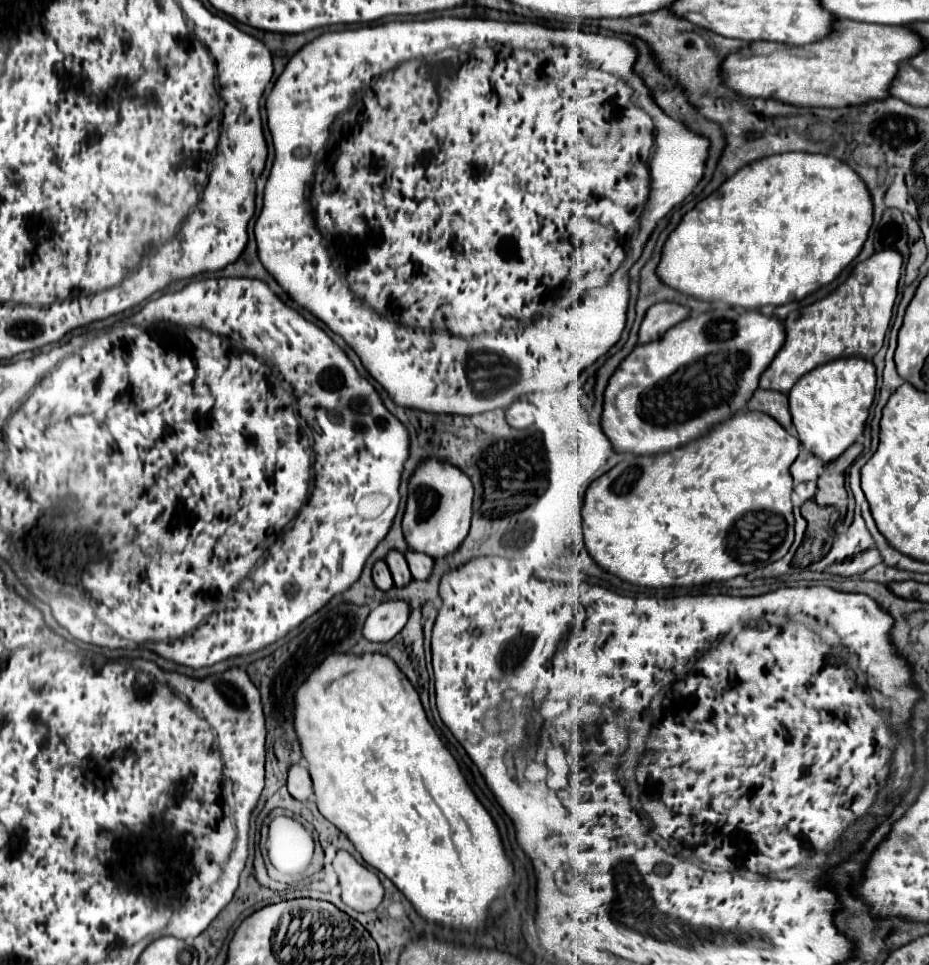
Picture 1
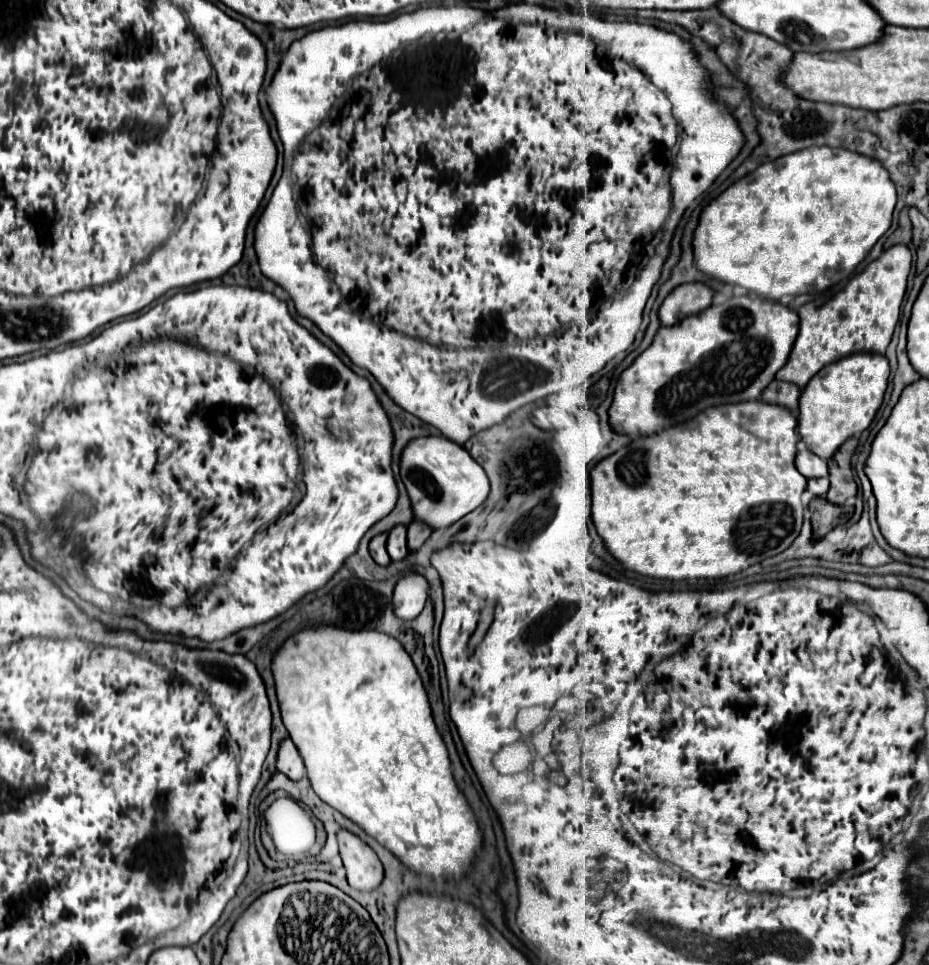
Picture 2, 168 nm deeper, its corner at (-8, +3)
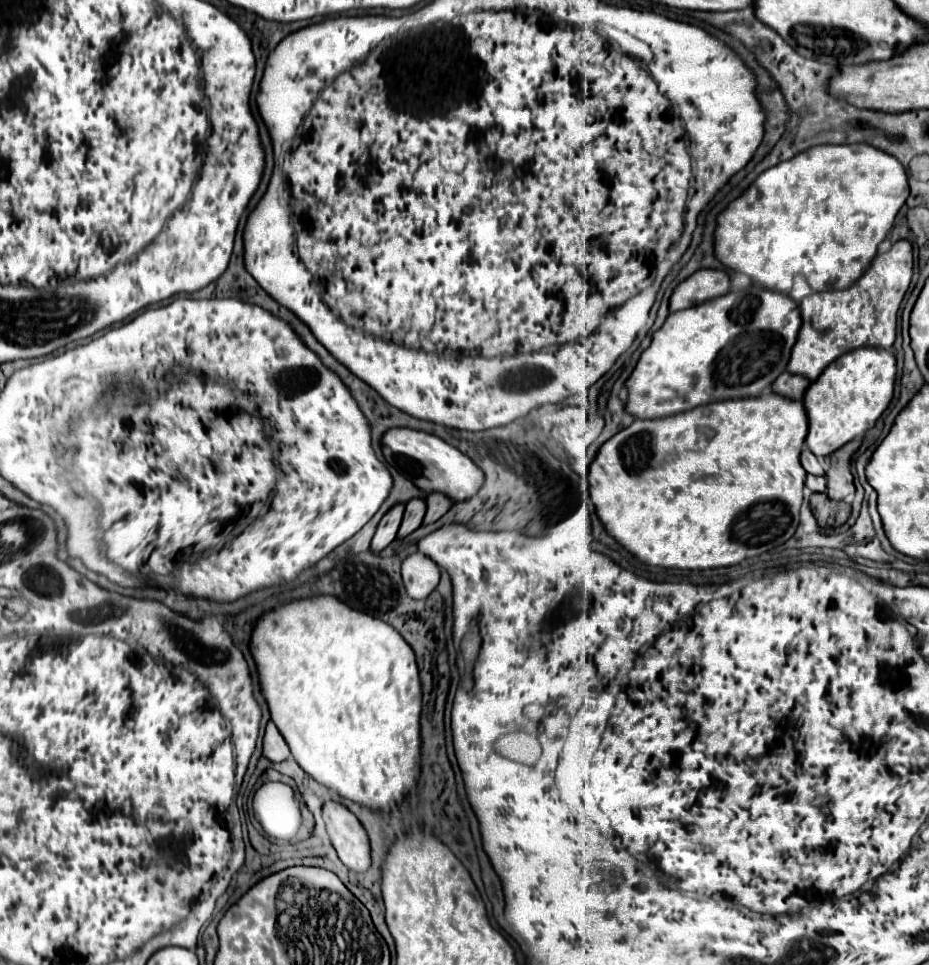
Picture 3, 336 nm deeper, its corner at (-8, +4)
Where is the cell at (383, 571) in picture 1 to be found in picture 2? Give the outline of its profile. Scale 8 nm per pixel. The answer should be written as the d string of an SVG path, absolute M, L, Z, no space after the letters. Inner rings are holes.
M377 534L371 542L369 542L369 554L371 558L381 564L381 566L387 566L391 562L387 550L385 550L385 540L387 540L387 534Z

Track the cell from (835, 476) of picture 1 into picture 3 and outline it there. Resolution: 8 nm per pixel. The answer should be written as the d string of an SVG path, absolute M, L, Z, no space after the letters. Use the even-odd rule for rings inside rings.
M861 439L845 443L833 455L825 459L825 477L827 477L827 495L829 499L843 501L847 495L855 493L855 483L851 475L851 457L859 449Z

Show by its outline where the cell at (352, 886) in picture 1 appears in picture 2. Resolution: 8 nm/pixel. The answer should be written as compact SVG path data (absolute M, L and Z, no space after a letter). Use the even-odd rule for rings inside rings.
M339 830L337 842L349 884L363 892L377 888L383 880L383 864L377 854L349 830Z

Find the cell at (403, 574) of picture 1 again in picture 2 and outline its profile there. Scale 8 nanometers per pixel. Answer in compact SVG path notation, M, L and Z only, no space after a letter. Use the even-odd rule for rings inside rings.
M395 526L391 532L389 532L389 538L387 538L387 552L391 556L391 560L401 560L409 554L409 548L407 548L407 526Z

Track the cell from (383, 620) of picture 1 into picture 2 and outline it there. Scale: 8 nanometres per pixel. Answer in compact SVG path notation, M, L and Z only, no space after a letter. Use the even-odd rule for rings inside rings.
M411 572L399 578L393 592L393 608L395 614L403 620L411 620L421 614L429 592L429 582L425 576Z

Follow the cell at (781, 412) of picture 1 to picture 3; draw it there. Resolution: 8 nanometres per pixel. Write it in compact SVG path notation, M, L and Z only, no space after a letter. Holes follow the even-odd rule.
M785 371L785 373L781 373L781 375L773 381L771 389L773 389L777 395L783 395L783 397L787 397L787 399L801 401L803 395L805 395L807 385L809 385L809 379L805 379L805 377L801 377L801 375L791 375L791 373Z

